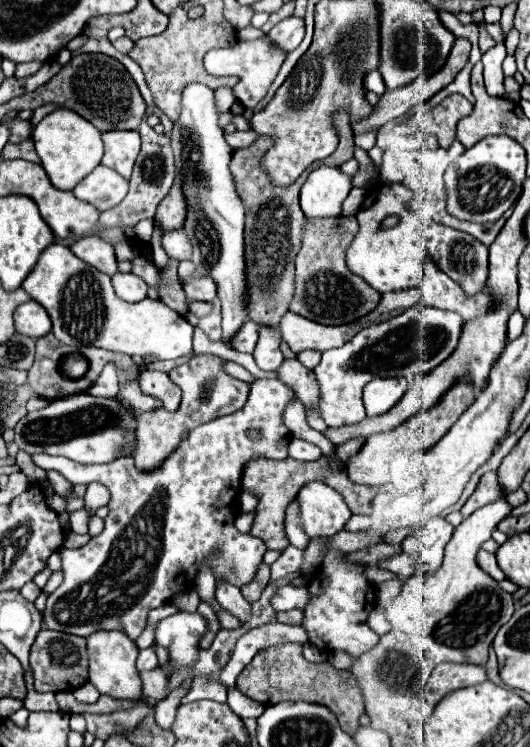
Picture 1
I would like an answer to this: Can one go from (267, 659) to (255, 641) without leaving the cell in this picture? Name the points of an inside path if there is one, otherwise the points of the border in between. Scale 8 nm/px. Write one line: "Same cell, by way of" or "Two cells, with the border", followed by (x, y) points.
Two cells, with the border (235, 687), (240, 672), (262, 650), (285, 643), (303, 645)

